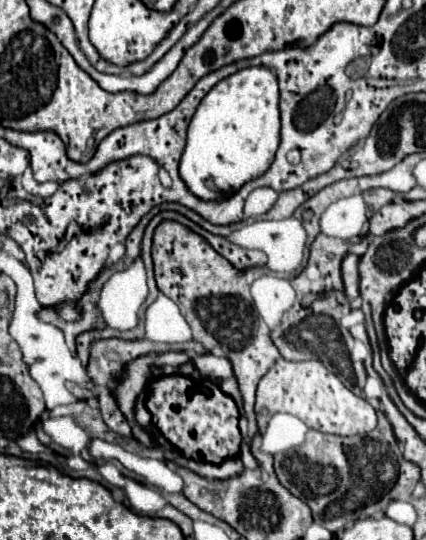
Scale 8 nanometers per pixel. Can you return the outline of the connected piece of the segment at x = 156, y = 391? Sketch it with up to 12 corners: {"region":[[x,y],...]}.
{"region":[[212,380],[150,384],[152,424],[186,458],[240,452],[238,406]]}

